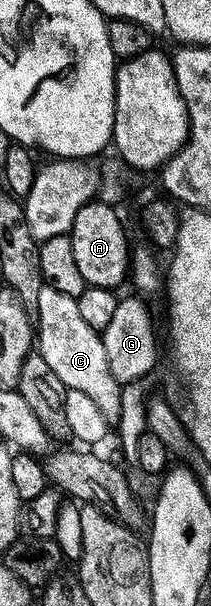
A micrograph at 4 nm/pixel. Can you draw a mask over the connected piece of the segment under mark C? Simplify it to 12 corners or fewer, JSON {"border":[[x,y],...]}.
{"border":[[40,294],[38,352],[119,423],[124,388],[77,299]]}

